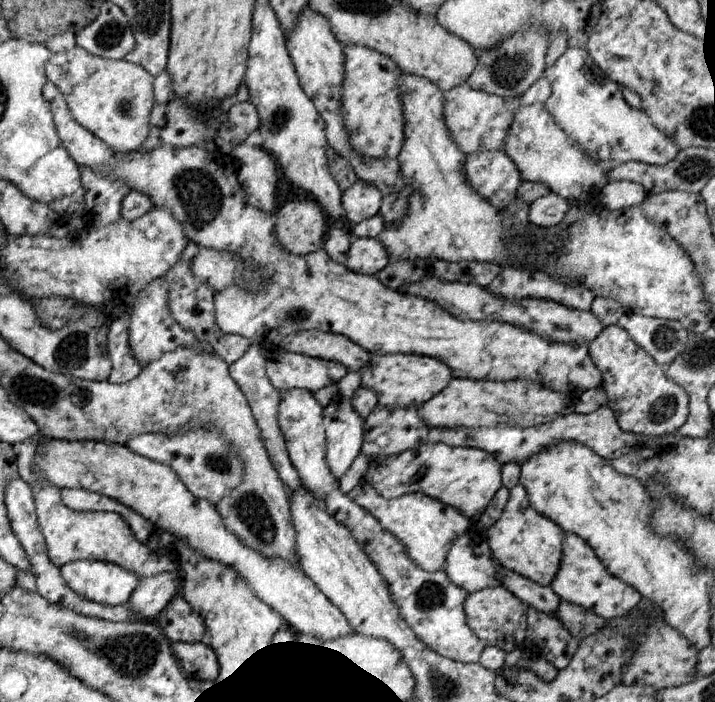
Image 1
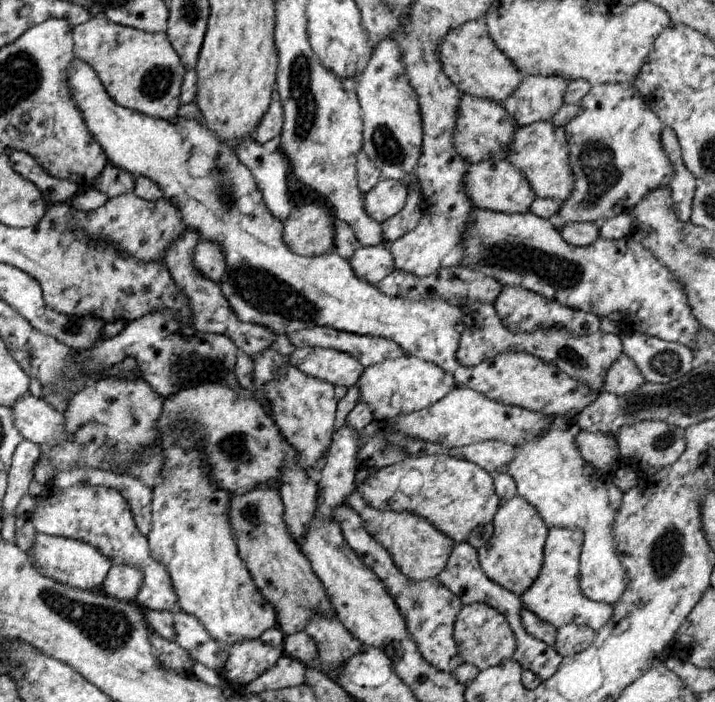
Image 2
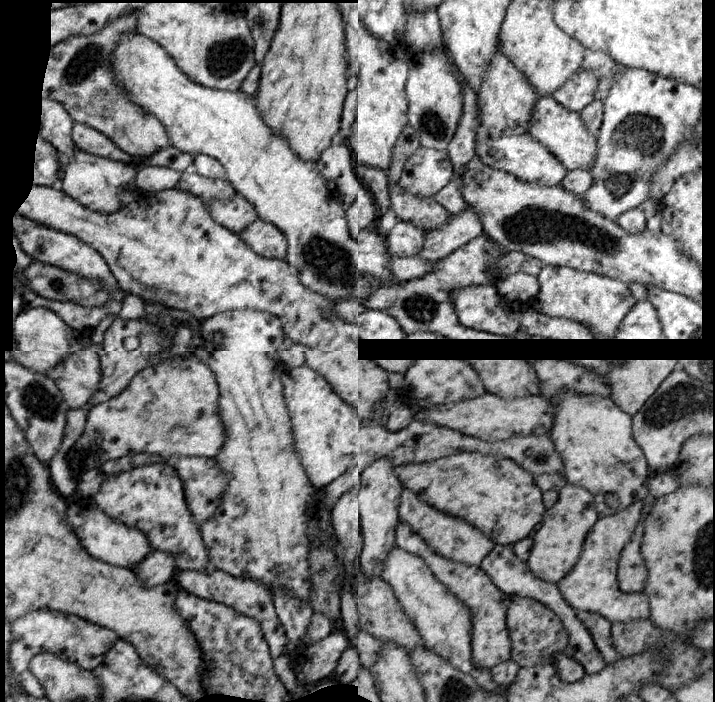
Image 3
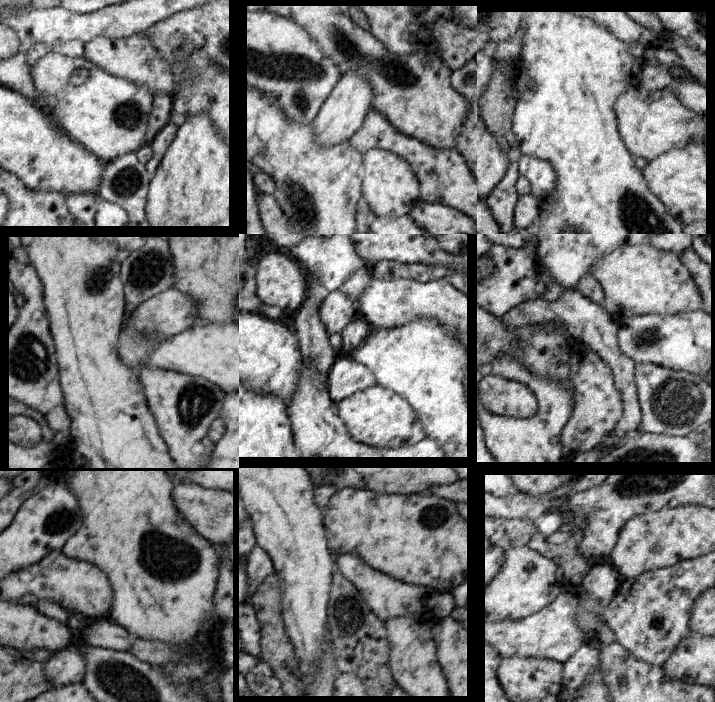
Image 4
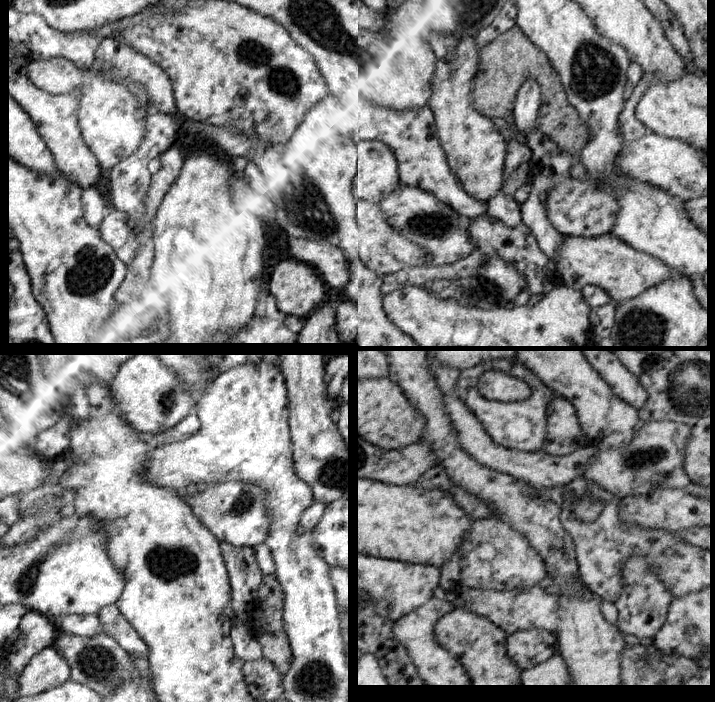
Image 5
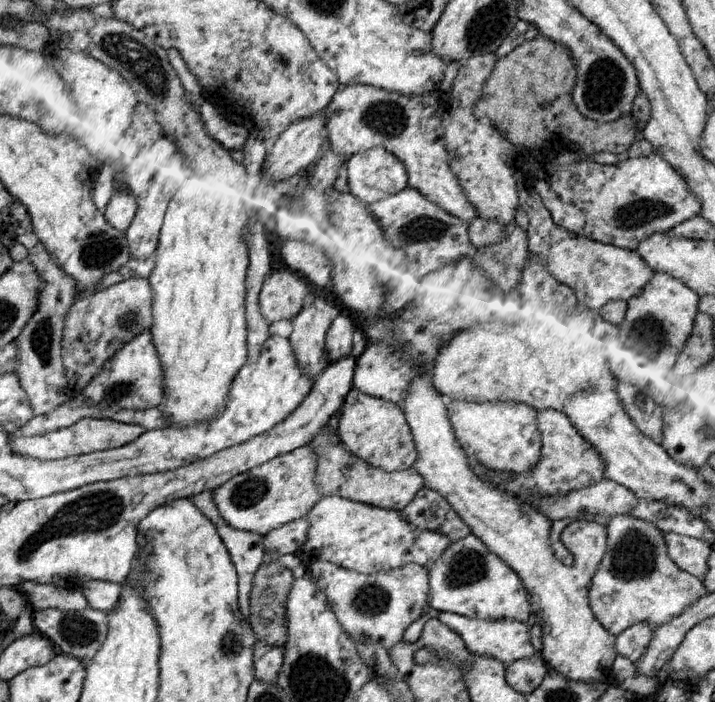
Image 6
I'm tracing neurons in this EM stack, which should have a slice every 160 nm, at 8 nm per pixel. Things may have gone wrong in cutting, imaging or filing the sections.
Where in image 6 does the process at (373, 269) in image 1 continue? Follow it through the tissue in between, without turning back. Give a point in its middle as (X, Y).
(340, 336)

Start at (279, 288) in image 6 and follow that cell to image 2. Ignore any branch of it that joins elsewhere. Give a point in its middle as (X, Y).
(310, 232)

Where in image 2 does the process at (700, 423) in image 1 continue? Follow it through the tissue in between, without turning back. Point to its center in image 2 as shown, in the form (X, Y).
(700, 395)

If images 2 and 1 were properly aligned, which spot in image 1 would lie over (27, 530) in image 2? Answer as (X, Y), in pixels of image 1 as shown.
(33, 561)

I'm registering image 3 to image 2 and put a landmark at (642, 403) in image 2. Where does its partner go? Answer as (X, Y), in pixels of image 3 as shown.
(696, 400)

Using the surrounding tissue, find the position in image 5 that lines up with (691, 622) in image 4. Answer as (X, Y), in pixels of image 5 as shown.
(683, 592)

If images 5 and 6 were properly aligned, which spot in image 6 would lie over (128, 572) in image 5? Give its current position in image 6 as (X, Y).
(129, 553)

